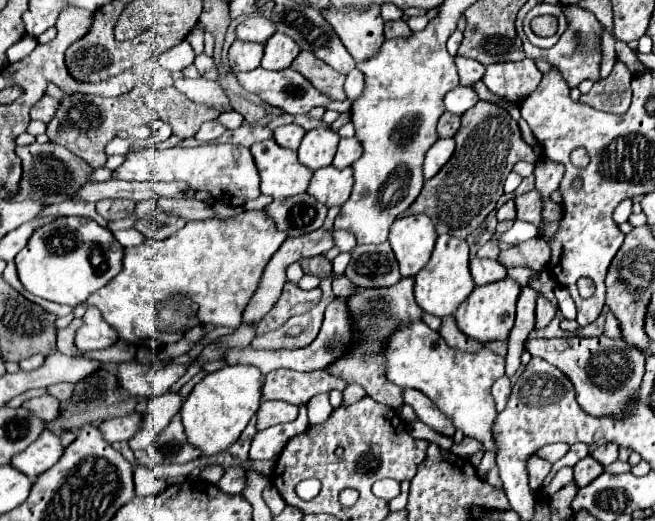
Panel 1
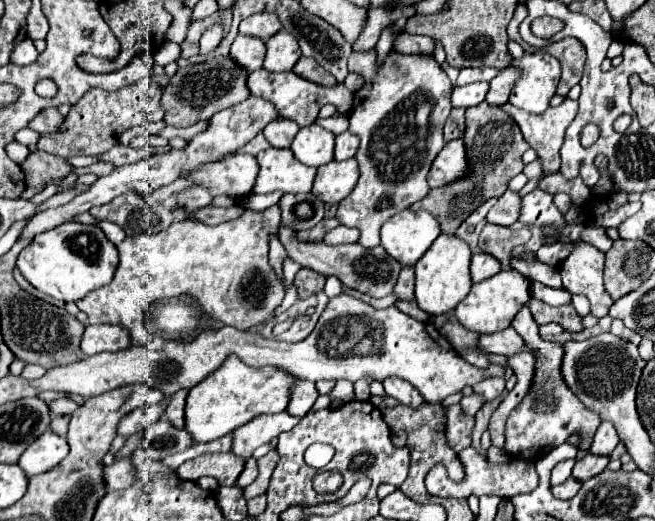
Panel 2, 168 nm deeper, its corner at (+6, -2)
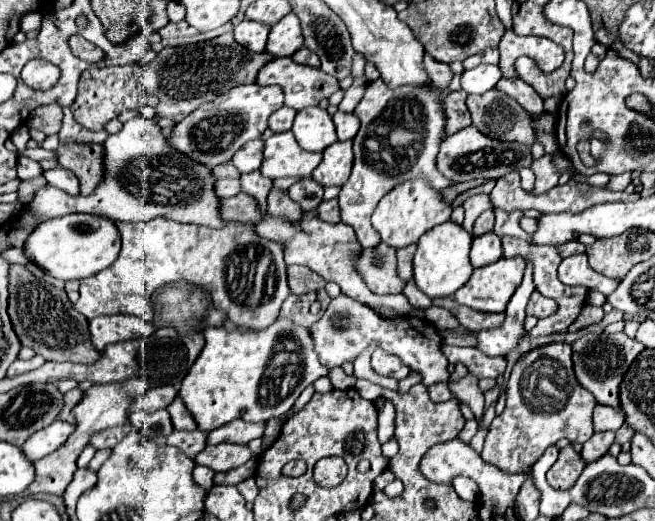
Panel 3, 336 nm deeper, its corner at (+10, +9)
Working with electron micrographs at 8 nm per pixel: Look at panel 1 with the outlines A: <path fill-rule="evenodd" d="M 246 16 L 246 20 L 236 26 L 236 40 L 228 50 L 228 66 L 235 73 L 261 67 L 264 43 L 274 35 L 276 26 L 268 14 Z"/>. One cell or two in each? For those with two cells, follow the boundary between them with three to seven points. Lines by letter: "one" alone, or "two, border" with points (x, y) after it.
A: two, border (236, 39), (250, 41), (263, 43)

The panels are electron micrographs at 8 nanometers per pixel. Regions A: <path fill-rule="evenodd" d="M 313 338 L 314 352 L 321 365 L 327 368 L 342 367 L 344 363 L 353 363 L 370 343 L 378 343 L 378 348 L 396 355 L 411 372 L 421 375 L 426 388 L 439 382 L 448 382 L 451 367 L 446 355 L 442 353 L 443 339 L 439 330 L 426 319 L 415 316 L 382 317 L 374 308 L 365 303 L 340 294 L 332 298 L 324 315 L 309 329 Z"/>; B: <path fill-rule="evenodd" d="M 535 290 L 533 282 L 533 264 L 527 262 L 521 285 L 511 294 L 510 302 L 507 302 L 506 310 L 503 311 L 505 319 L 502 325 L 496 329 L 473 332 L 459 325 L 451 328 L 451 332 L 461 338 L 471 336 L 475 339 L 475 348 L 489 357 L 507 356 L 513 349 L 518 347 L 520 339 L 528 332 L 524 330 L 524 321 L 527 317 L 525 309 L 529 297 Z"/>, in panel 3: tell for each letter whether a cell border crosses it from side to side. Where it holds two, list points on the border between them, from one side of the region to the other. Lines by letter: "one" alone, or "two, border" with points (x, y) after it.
A: one
B: one

